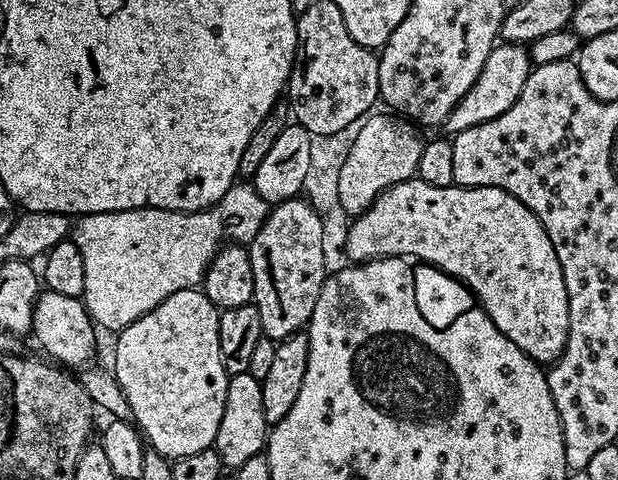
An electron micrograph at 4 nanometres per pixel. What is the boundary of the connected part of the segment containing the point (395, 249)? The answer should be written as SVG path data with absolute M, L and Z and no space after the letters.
M417 176L406 182L396 183L389 190L383 191L364 213L359 214L349 223L346 252L351 263L405 256L407 259L417 260L419 263L430 263L431 266L437 266L442 270L443 275L450 275L465 283L470 294L476 299L477 305L485 310L492 320L492 324L496 324L496 328L500 328L500 332L504 332L504 336L508 336L508 340L512 340L512 344L516 344L516 348L523 350L529 358L533 358L539 364L553 364L564 352L568 340L570 309L568 308L568 292L564 284L564 272L560 268L556 248L552 248L552 240L548 240L548 232L544 228L544 224L540 224L540 220L533 212L524 204L520 204L520 200L516 200L516 196L512 196L500 188L492 188L491 186L433 186Z

